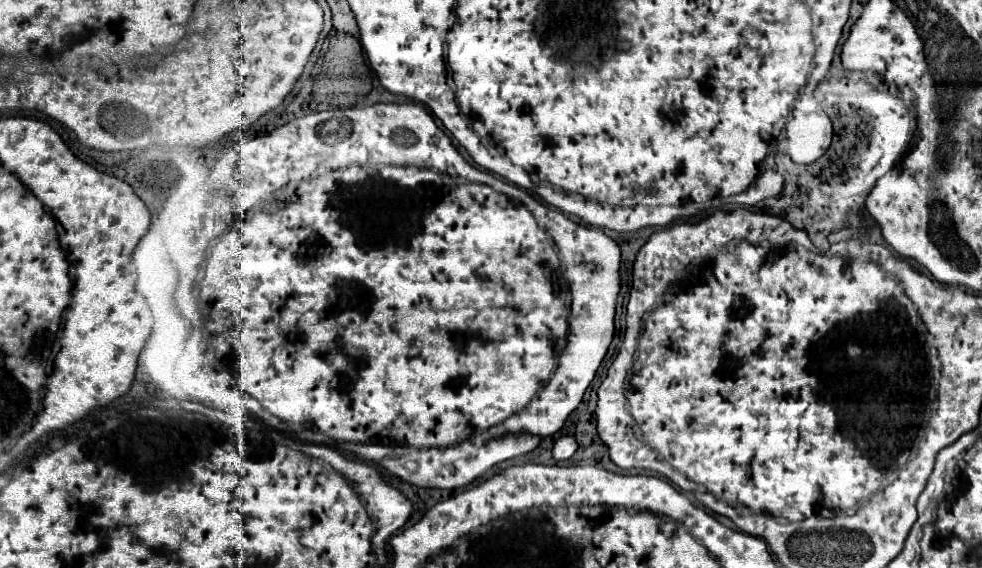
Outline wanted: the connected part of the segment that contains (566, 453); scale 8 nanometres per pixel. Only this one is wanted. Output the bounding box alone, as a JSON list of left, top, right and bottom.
[553,435,577,460]

